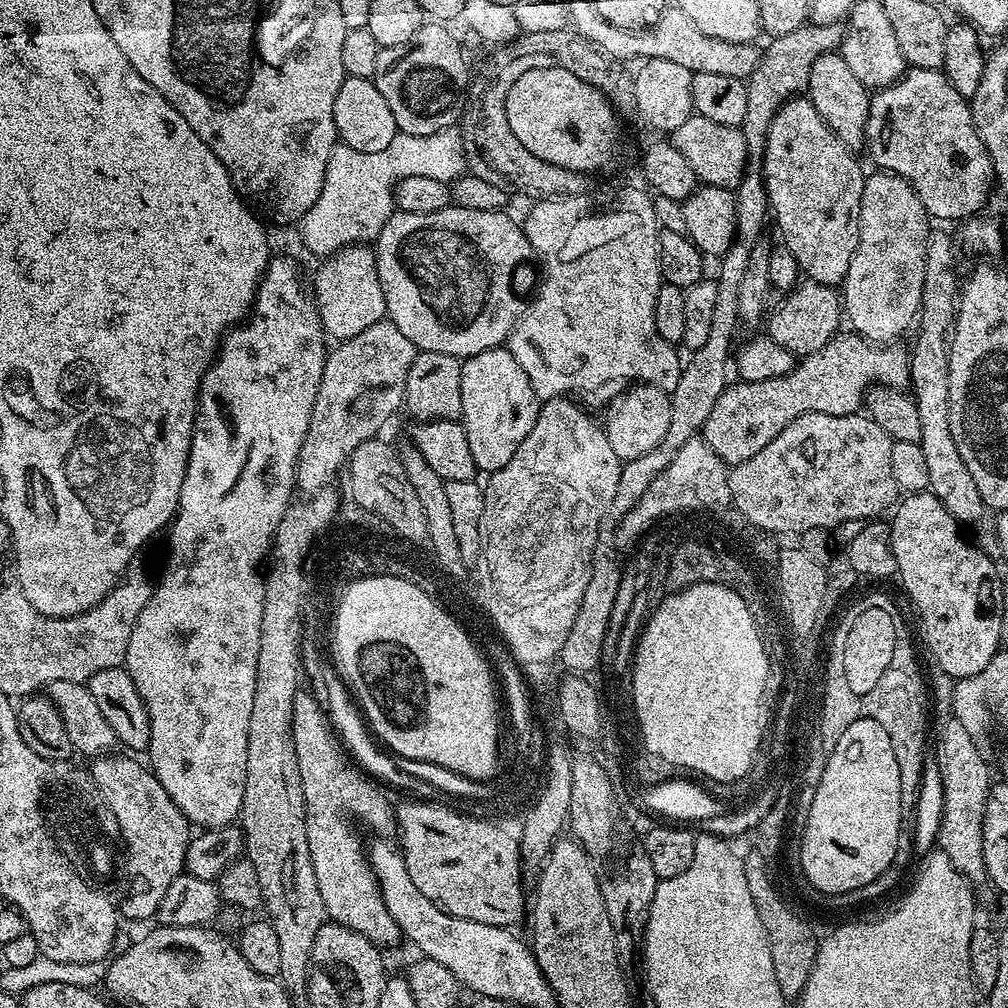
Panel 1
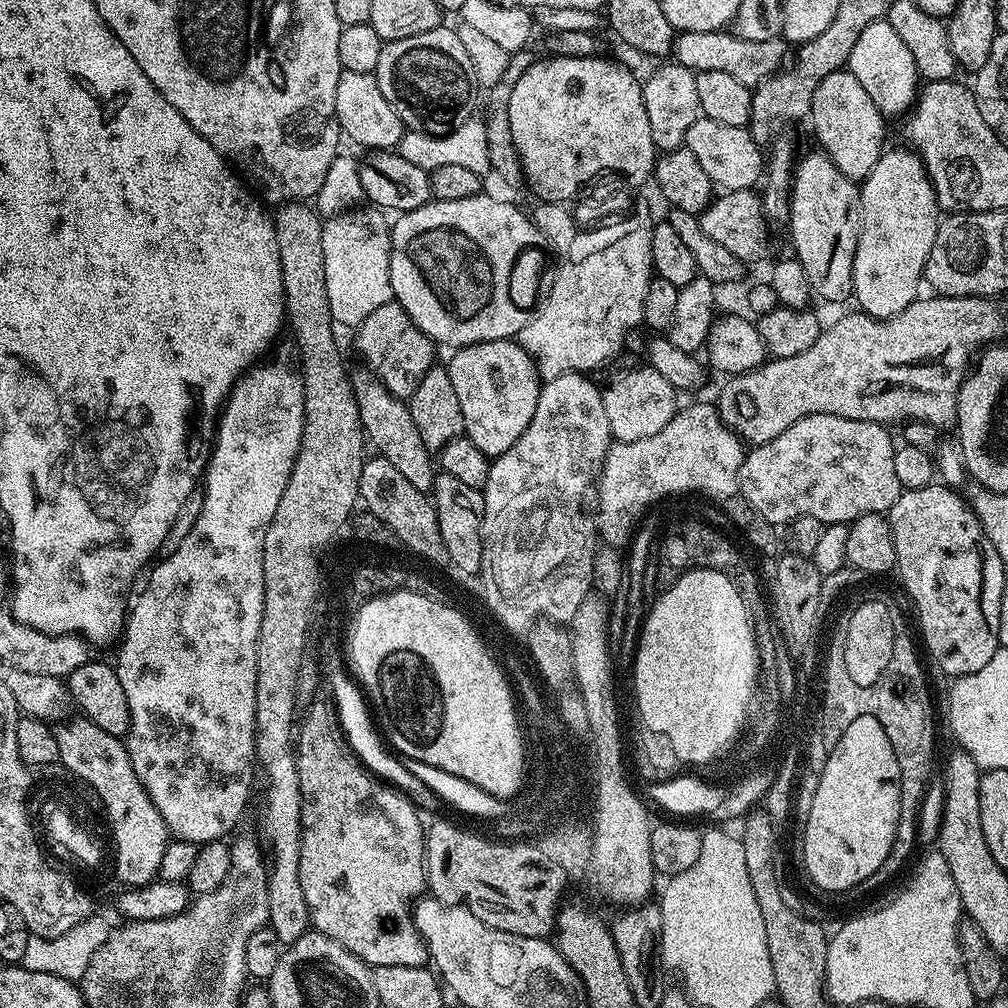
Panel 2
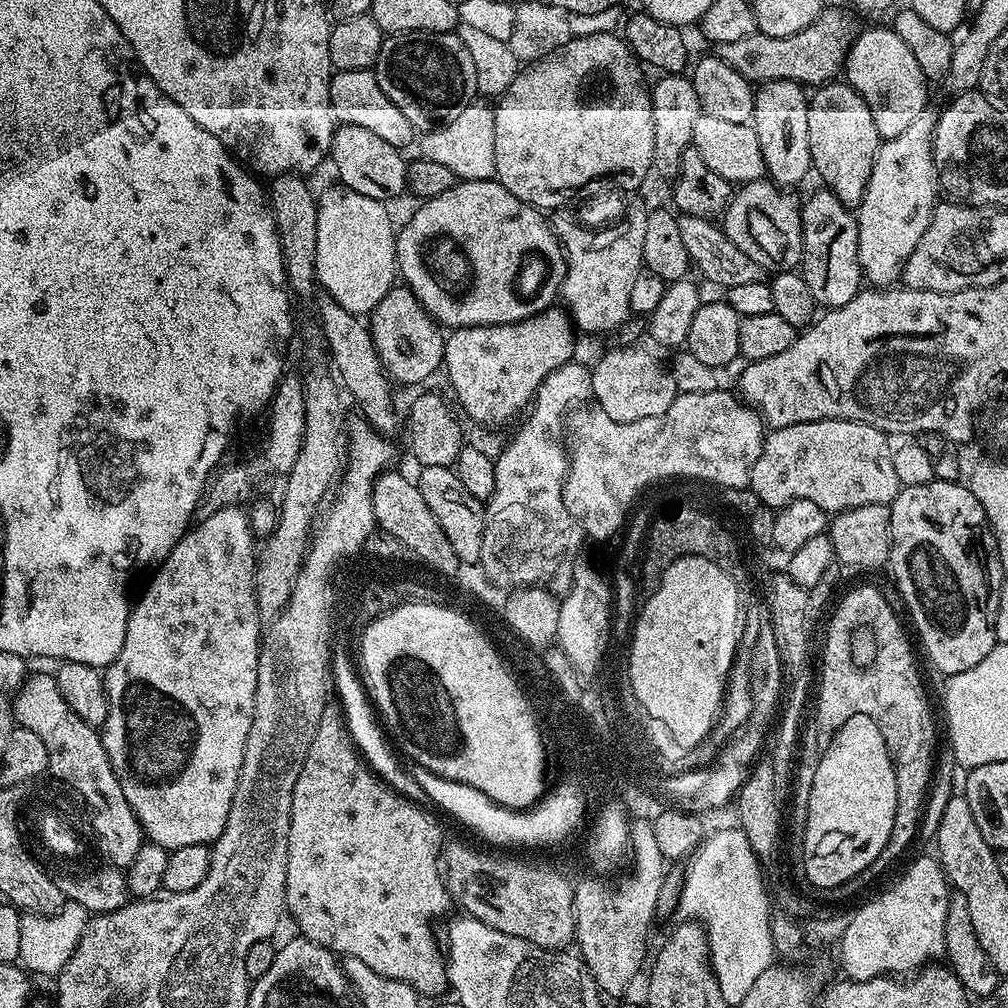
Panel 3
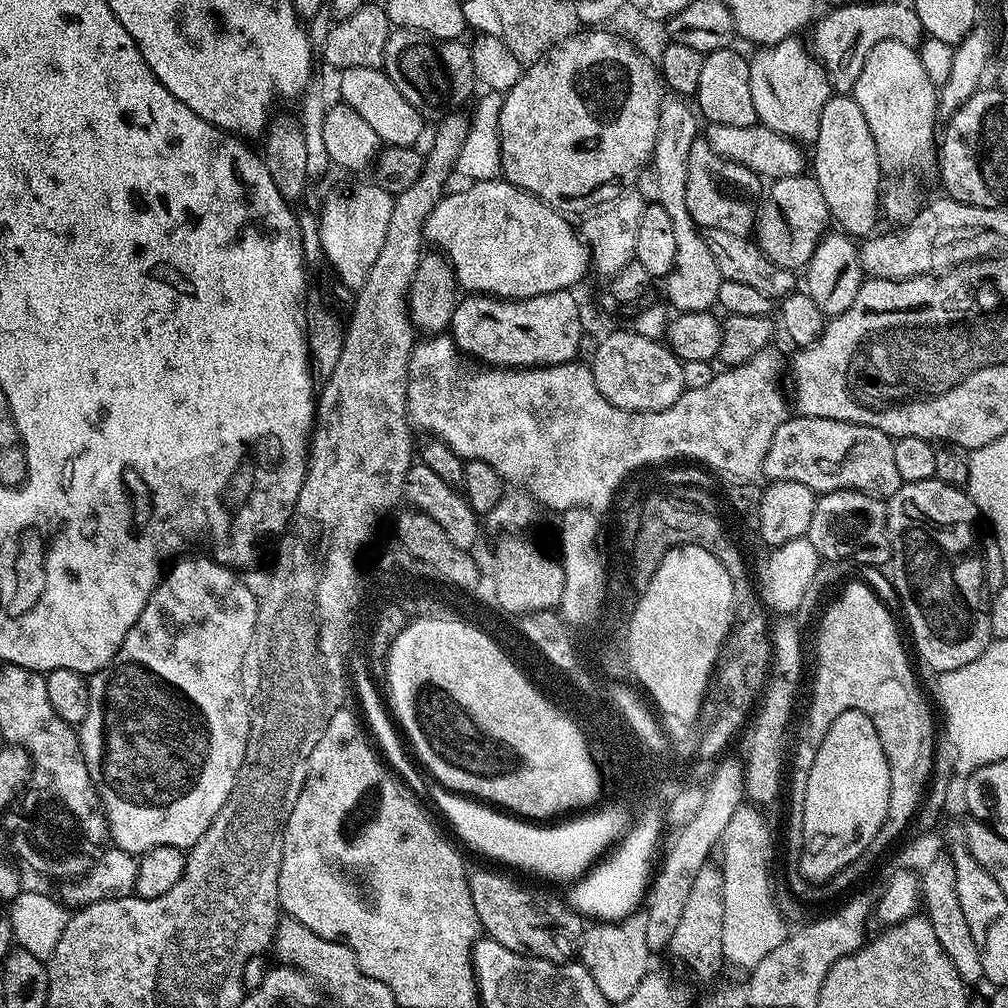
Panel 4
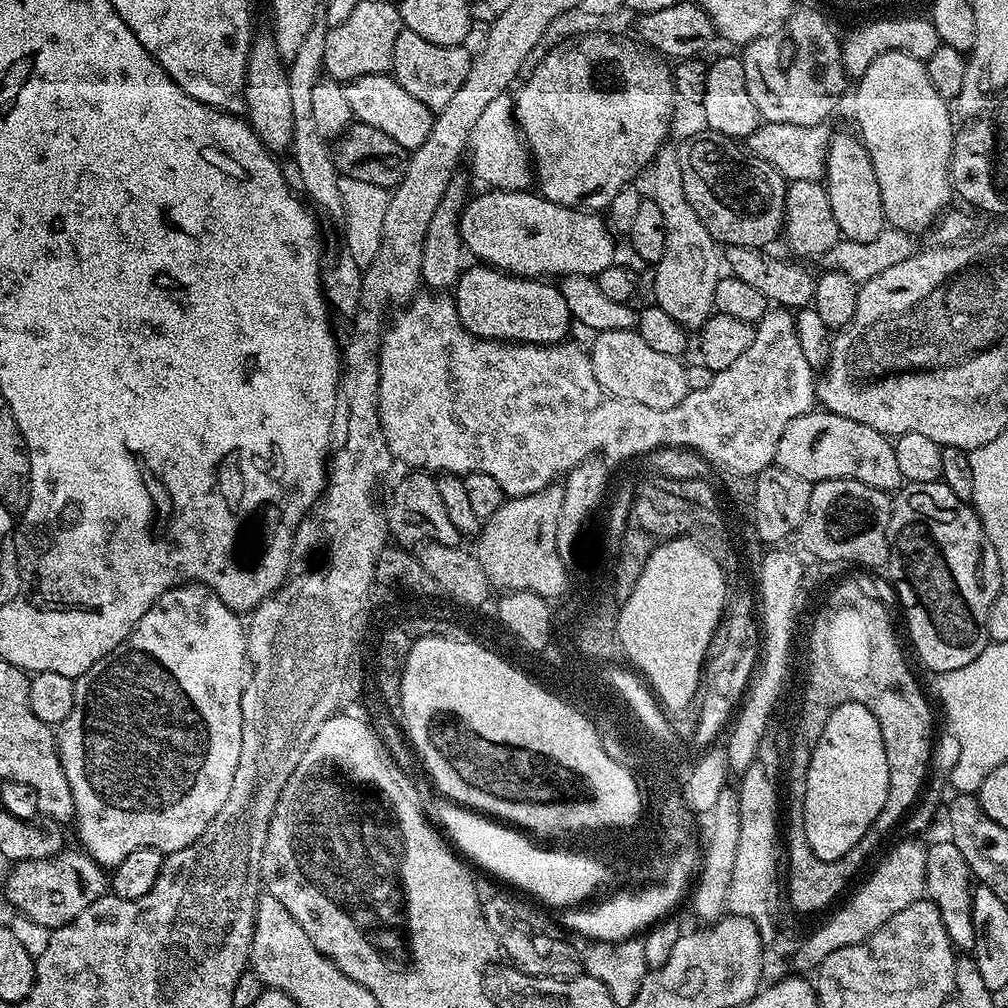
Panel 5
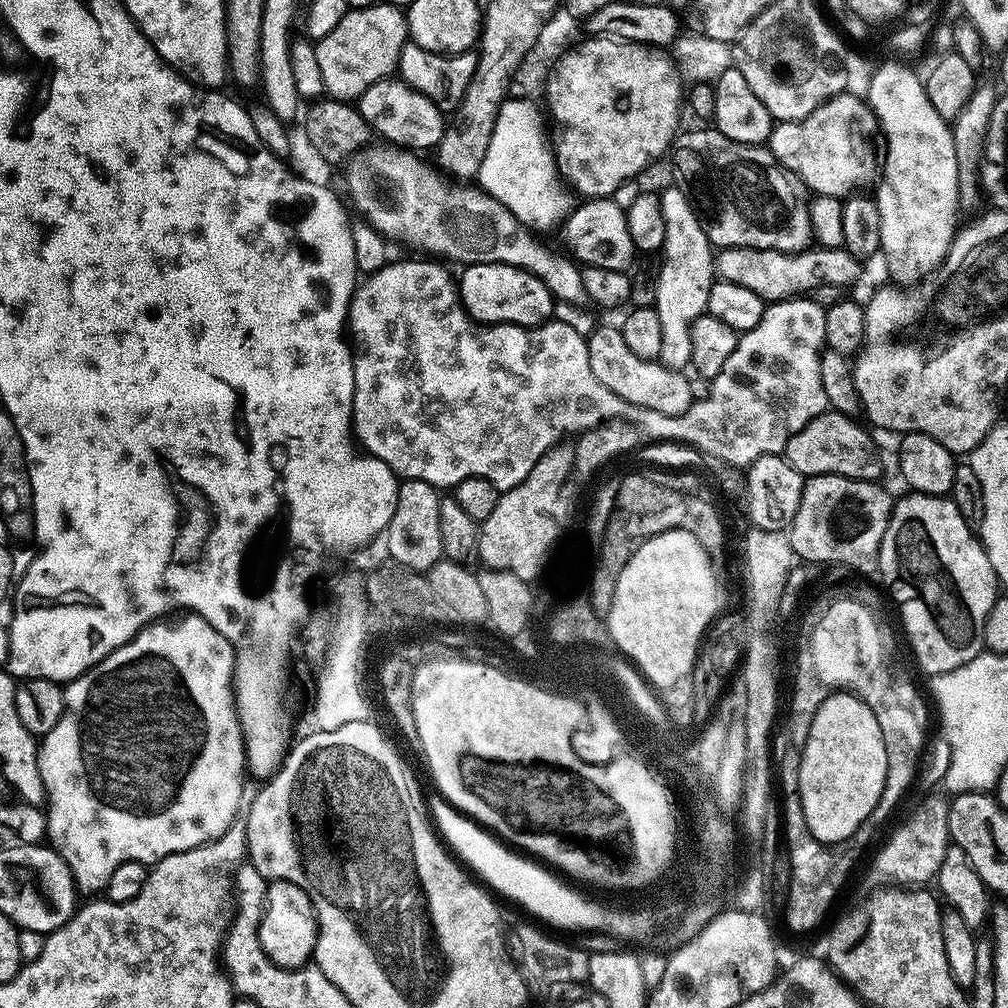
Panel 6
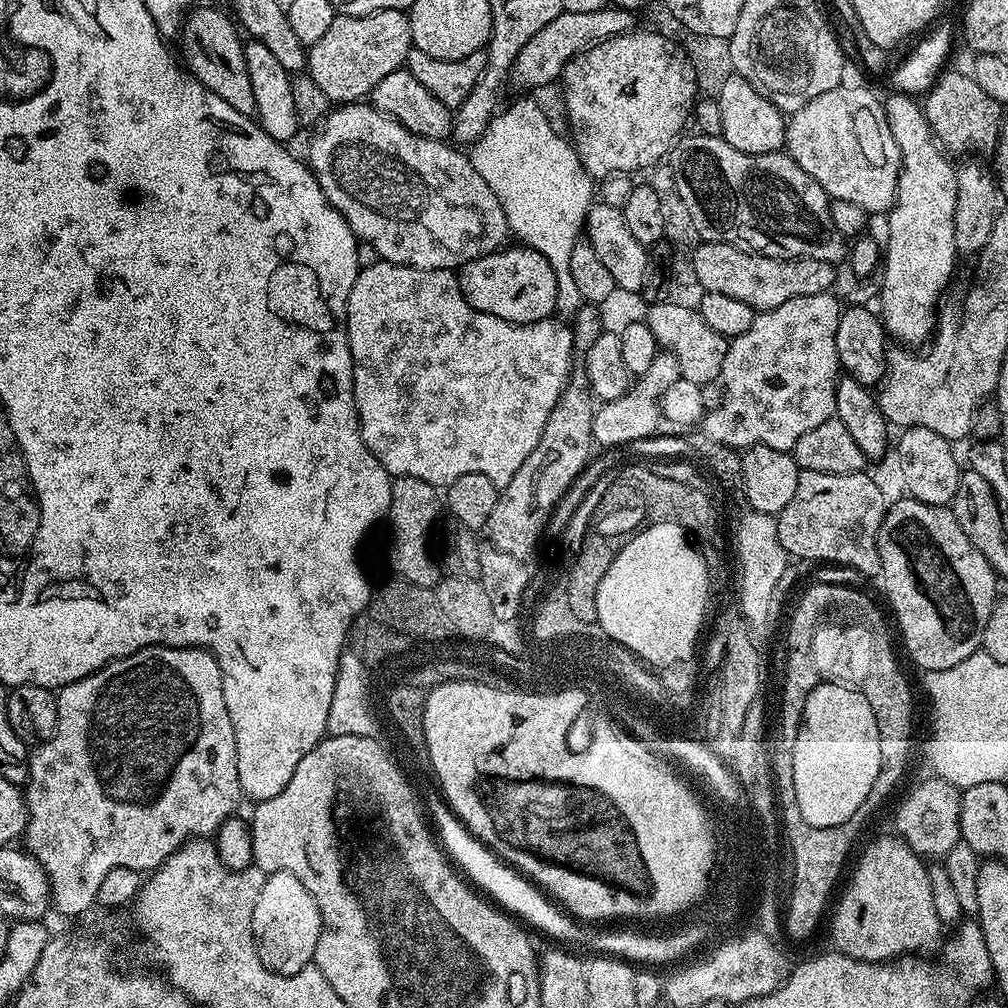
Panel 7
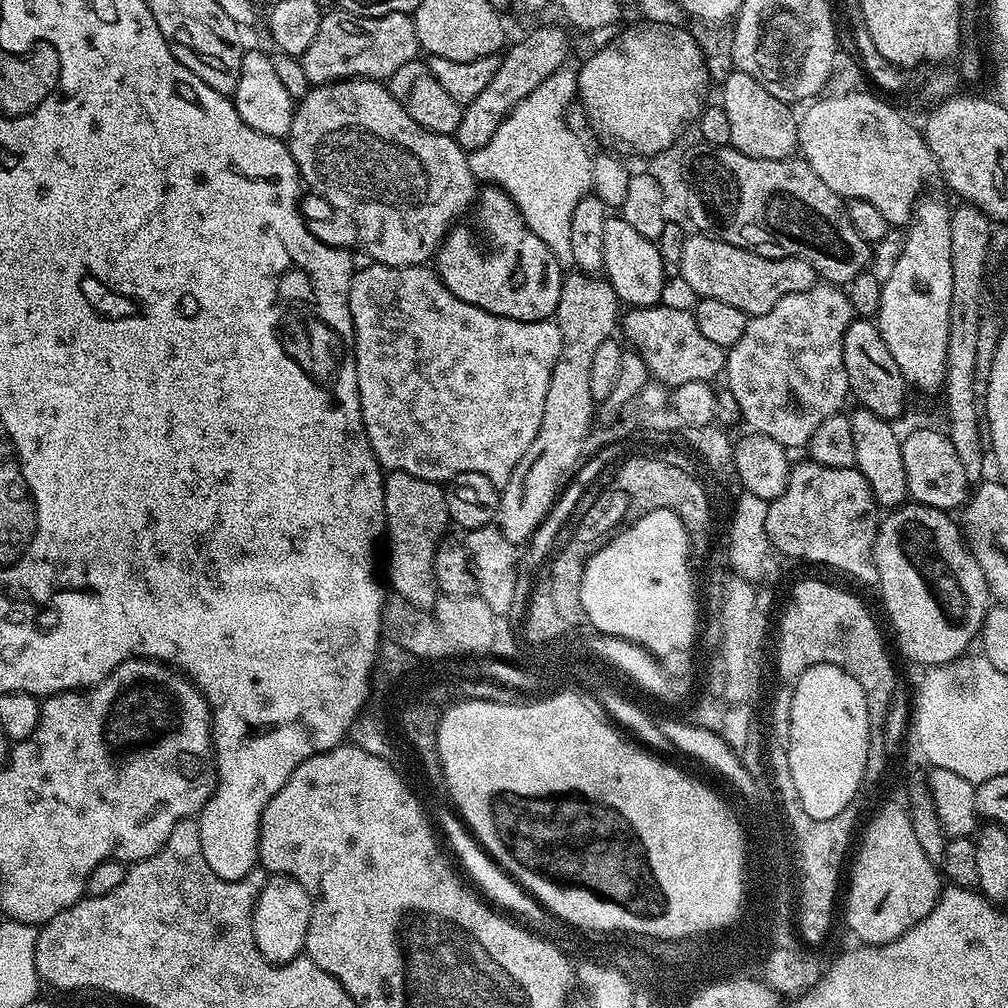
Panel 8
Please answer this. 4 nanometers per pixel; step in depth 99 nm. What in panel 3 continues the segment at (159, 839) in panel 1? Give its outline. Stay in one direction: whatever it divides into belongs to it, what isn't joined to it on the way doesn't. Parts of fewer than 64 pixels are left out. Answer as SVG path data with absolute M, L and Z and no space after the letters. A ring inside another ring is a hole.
M33 671L20 691L15 693L10 705L15 723L26 730L34 730L34 734L42 738L48 751L48 762L55 772L76 784L91 800L96 828L110 842L109 851L113 851L116 856L116 865L122 870L127 869L129 864L136 861L146 837L130 802L126 802L126 794L122 794L122 786L102 746L99 731L82 722L82 718L78 718L78 714L66 706L66 698L62 698L58 682L51 671Z

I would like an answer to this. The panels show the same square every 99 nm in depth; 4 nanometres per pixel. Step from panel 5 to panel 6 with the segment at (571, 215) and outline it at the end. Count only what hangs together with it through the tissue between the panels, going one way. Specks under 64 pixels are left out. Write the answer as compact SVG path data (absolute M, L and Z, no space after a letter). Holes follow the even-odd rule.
M588 198L577 203L563 222L563 232L563 247L573 260L589 268L628 272L632 259L637 259L638 253L626 226L626 211L610 198Z

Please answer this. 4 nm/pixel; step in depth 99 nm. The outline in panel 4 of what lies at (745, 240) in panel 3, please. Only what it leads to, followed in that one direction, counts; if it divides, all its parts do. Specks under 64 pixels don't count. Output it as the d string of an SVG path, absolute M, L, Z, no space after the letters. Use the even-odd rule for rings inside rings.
M787 176L781 180L771 181L767 185L766 195L758 204L754 239L768 255L770 262L783 268L800 270L810 262L820 239L829 228L830 217L826 198L822 198L822 186L818 186L815 176Z

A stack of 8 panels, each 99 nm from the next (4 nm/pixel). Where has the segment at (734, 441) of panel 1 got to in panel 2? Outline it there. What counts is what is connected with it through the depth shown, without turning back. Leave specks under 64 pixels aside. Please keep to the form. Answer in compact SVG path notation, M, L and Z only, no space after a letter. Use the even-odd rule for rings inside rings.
M939 294L931 297L933 300L924 300L918 298L910 306L906 306L906 310L902 310L897 316L892 316L888 320L875 320L873 316L867 316L865 312L853 310L849 316L844 316L841 320L836 320L832 325L825 327L820 333L818 342L814 342L814 346L810 346L810 350L802 350L802 354L794 354L794 358L772 358L760 365L759 368L742 373L741 376L733 376L725 379L723 382L724 389L720 392L720 400L718 399L718 411L720 413L721 422L736 433L741 440L749 445L755 446L770 442L770 438L778 438L778 434L782 434L782 430L786 430L790 426L794 426L794 422L798 422L802 418L806 418L810 414L834 414L838 418L854 418L855 420L869 420L875 424L883 424L885 426L903 425L905 422L917 420L918 422L926 422L933 424L938 430L944 430L944 427L955 425L956 422L956 403L958 402L958 394L965 376L970 371L970 365L973 363L974 357L985 346L991 345L993 342L999 341L1000 336L1004 332L1004 312L999 308L995 299L987 296L942 296Z

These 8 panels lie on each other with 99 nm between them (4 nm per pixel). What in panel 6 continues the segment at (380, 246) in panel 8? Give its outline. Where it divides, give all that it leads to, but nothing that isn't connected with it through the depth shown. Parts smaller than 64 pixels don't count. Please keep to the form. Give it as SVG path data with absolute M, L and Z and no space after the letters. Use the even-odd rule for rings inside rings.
M375 146L361 148L351 160L347 161L348 173L345 174L344 180L352 191L352 200L360 211L359 215L372 224L374 230L383 234L385 240L389 242L397 240L408 248L417 248L420 251L417 253L427 254L432 258L443 258L445 261L457 260L460 266L509 264L538 277L546 286L546 290L550 290L550 294L559 303L581 306L589 303L586 286L582 284L581 265L573 260L571 255L547 248L540 241L543 239L538 238L537 233L525 226L518 218L514 218L514 214L506 210L506 206L502 206L502 202L494 199L489 192L485 192L479 186L465 186L463 183L453 182L431 163L428 165L426 161L419 160L416 157L419 155L415 151L397 146L380 147L384 148L375 148Z

